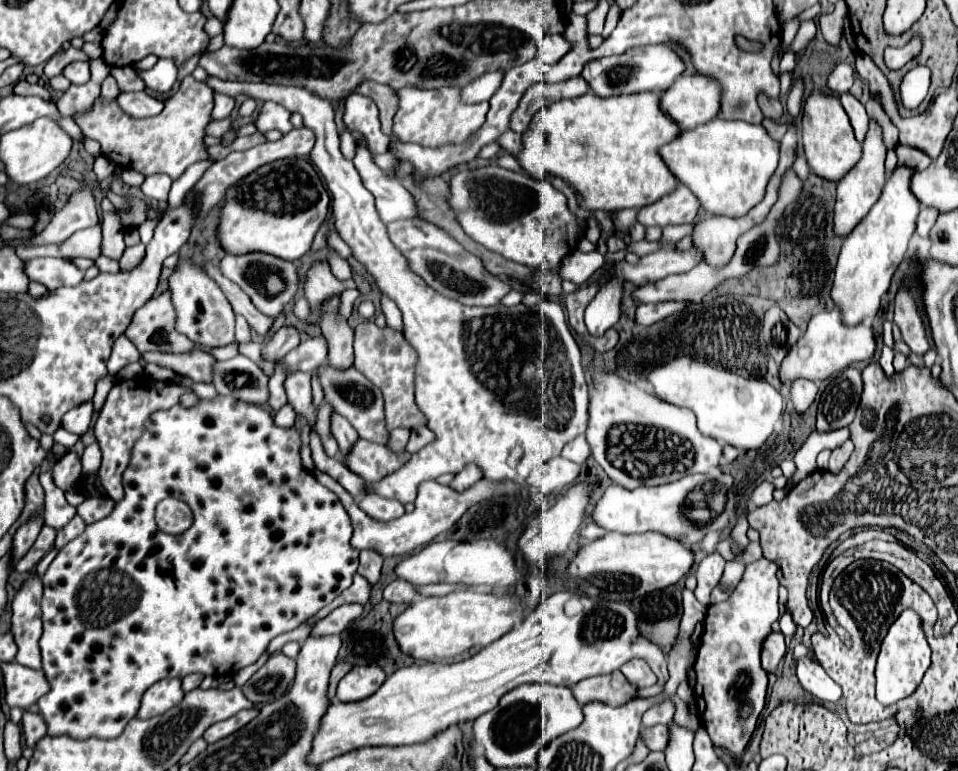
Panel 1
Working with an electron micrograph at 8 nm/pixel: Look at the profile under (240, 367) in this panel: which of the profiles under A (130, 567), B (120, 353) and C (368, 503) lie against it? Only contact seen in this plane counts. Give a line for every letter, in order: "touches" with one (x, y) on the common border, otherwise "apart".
A: touches (242, 400)
B: apart
C: apart

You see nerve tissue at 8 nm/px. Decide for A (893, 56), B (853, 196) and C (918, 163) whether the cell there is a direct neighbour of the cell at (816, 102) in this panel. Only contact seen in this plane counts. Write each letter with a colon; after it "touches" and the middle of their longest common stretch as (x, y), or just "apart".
A: apart
B: touches (854, 164)
C: apart

